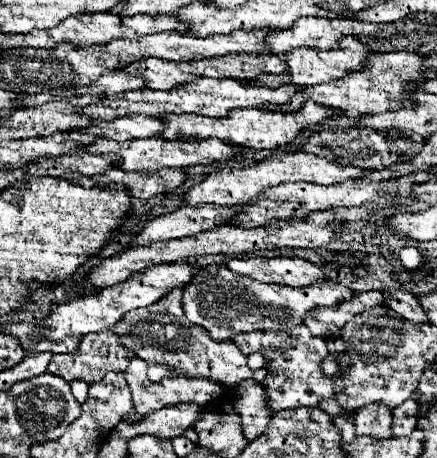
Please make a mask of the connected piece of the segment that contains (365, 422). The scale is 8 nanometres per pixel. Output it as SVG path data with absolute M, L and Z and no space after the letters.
M383 402L367 404L357 410L355 428L357 434L375 436L375 438L389 438L391 436L391 422L393 422L393 408Z

